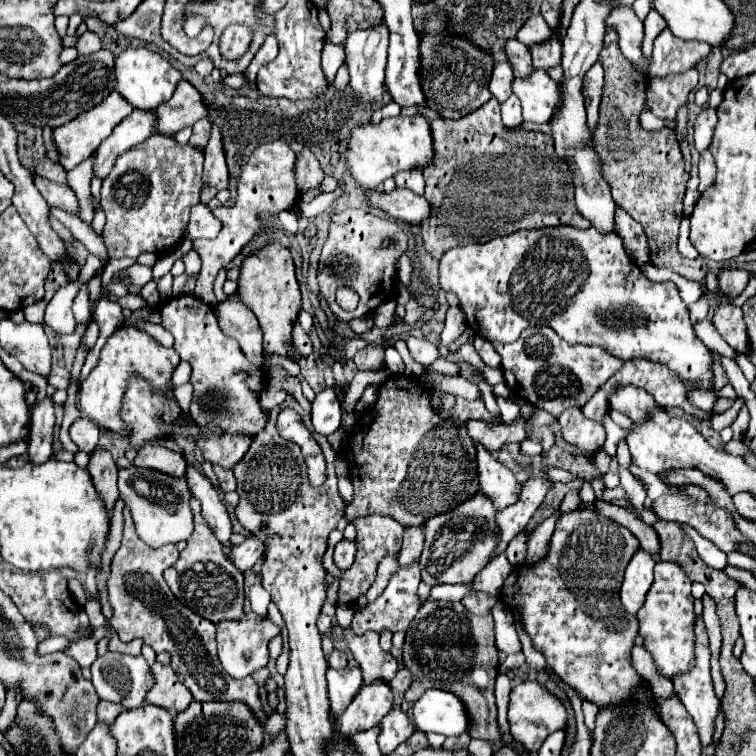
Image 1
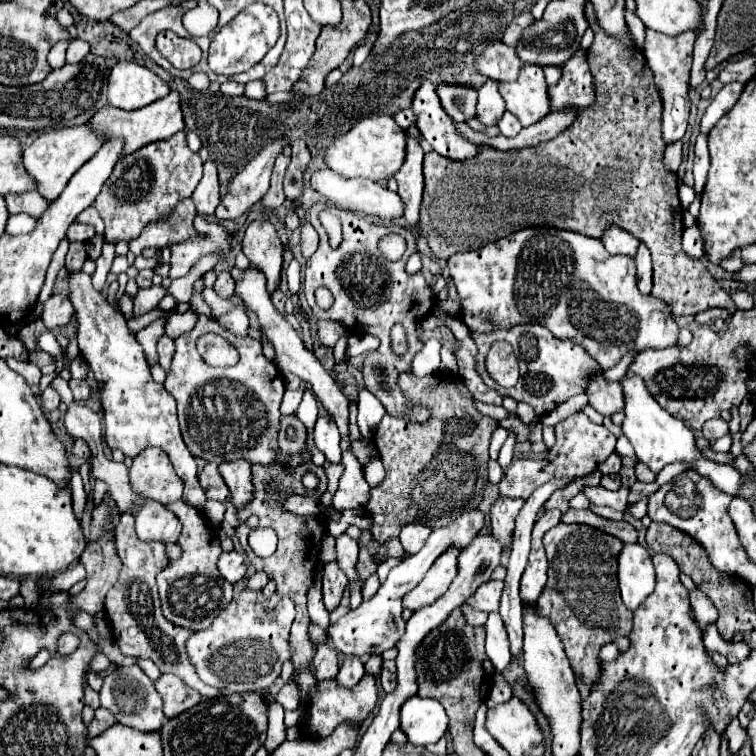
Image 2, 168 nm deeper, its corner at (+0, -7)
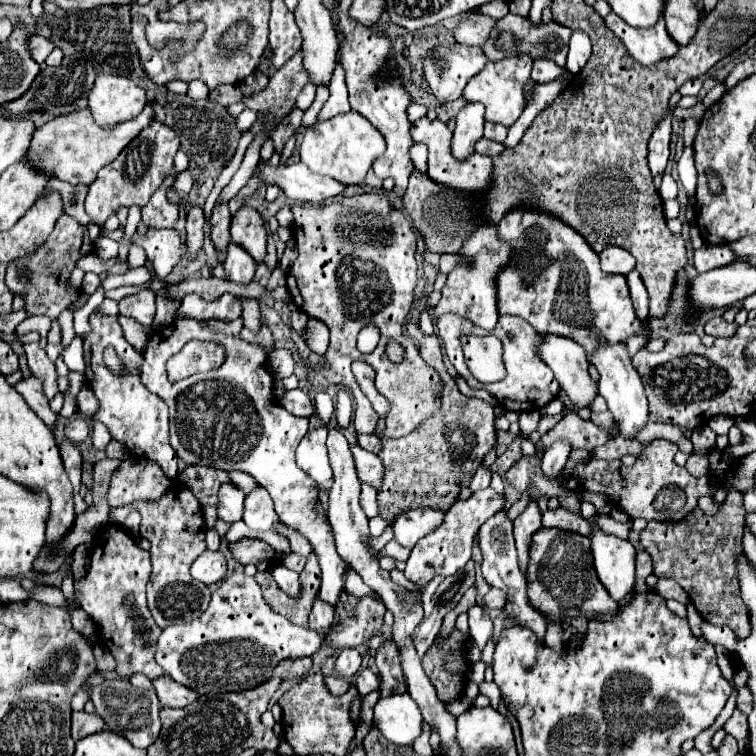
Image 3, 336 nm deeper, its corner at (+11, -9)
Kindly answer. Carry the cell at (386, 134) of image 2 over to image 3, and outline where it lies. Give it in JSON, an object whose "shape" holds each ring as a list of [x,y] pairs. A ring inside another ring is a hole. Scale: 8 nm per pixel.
{"shape":[[[353,110],[307,128],[299,146],[299,158],[309,166],[311,172],[331,176],[341,184],[361,184],[373,160],[381,156],[381,152],[385,152],[385,138],[371,126],[367,118]]]}

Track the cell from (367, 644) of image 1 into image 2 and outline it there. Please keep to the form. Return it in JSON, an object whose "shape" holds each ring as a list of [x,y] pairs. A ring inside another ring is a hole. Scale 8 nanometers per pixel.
{"shape":[[[366,674],[354,688],[340,688],[335,679],[321,681],[316,696],[308,704],[308,718],[302,728],[304,738],[316,740],[316,738],[330,736],[332,730],[344,720],[352,720],[358,724],[370,716],[376,704],[378,704],[378,680],[372,674]]]}

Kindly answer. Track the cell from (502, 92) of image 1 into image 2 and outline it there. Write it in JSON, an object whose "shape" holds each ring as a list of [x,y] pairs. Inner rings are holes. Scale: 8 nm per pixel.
{"shape":[[[486,80],[484,86],[478,90],[478,114],[476,114],[476,118],[480,122],[484,122],[486,126],[492,126],[492,124],[498,124],[498,120],[502,118],[504,112],[506,112],[506,106],[504,106],[504,98],[500,98],[498,82]]]}

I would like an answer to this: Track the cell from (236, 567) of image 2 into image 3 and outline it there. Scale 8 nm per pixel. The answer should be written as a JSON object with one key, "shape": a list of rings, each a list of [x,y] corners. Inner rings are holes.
{"shape":[[[205,550],[193,564],[191,564],[191,576],[193,580],[199,580],[207,586],[219,582],[227,572],[227,560],[221,552]]]}

